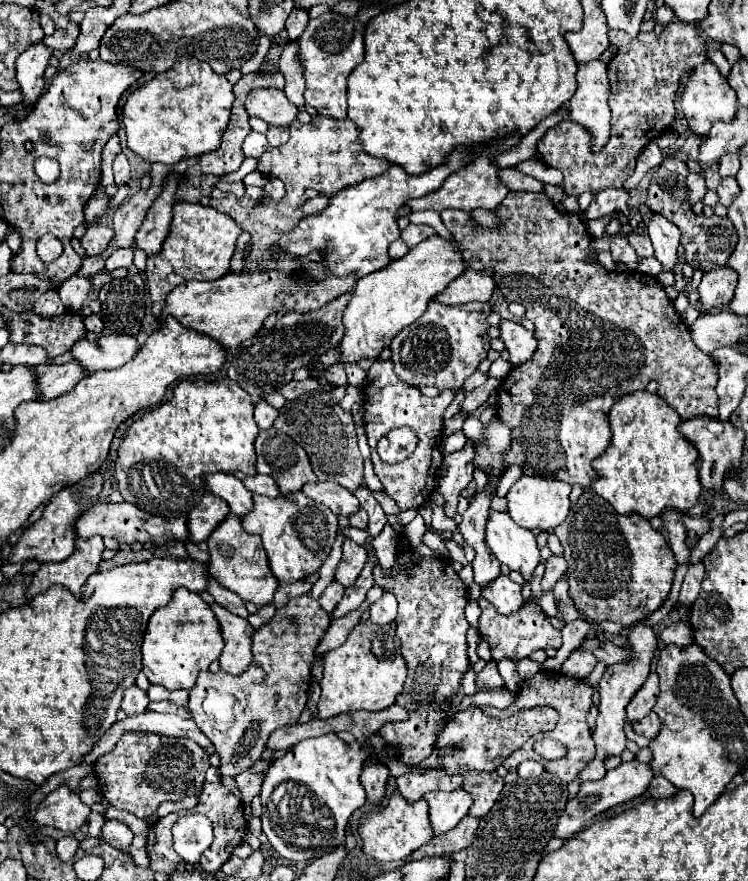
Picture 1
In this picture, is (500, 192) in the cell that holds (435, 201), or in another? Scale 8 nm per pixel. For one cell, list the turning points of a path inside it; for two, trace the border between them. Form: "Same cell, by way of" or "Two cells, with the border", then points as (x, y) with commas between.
Same cell, by way of (467, 191)

